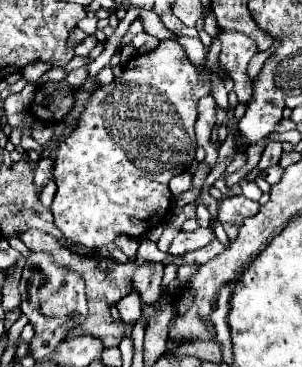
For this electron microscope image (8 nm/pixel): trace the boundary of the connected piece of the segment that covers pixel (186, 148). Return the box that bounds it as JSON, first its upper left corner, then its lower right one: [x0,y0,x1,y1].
[50,40,211,250]

